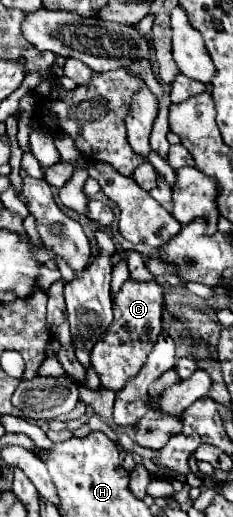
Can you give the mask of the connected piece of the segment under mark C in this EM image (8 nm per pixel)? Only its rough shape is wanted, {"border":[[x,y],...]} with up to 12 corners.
{"border":[[129,278],[91,350],[119,392],[161,334],[163,286]]}

